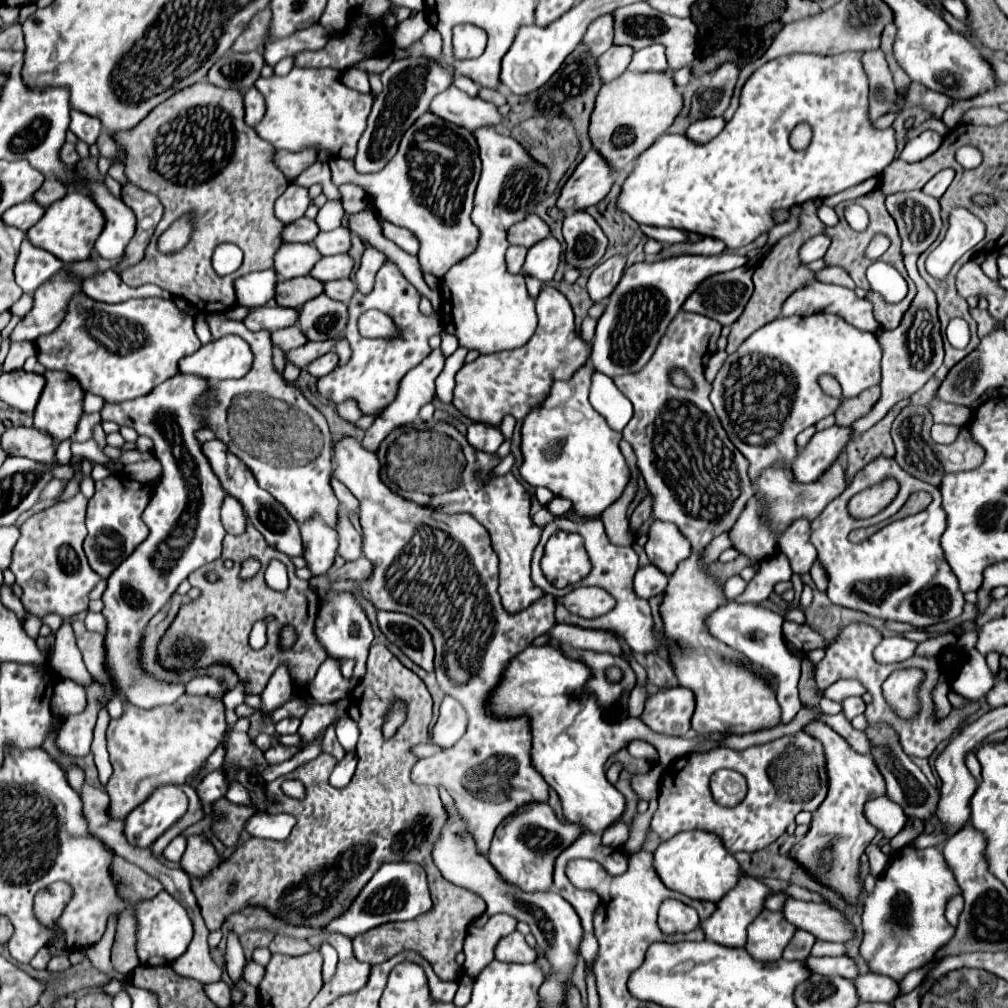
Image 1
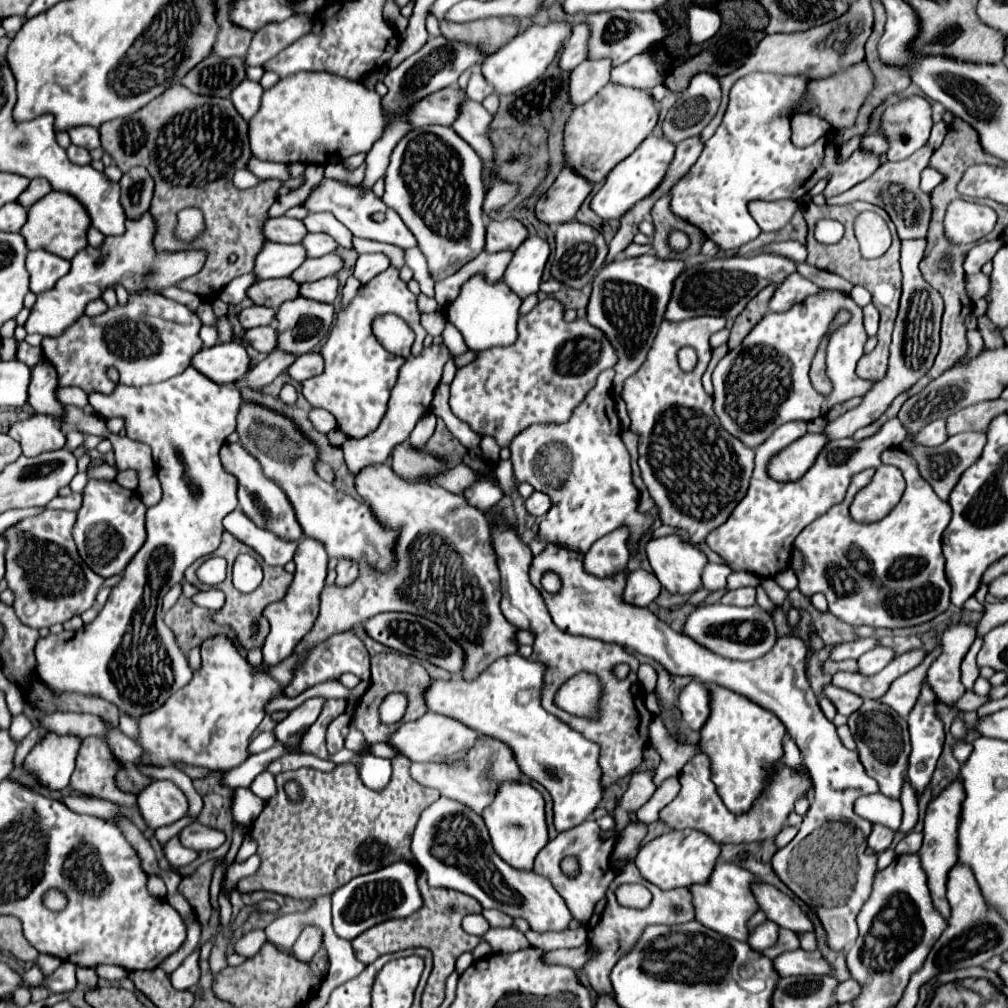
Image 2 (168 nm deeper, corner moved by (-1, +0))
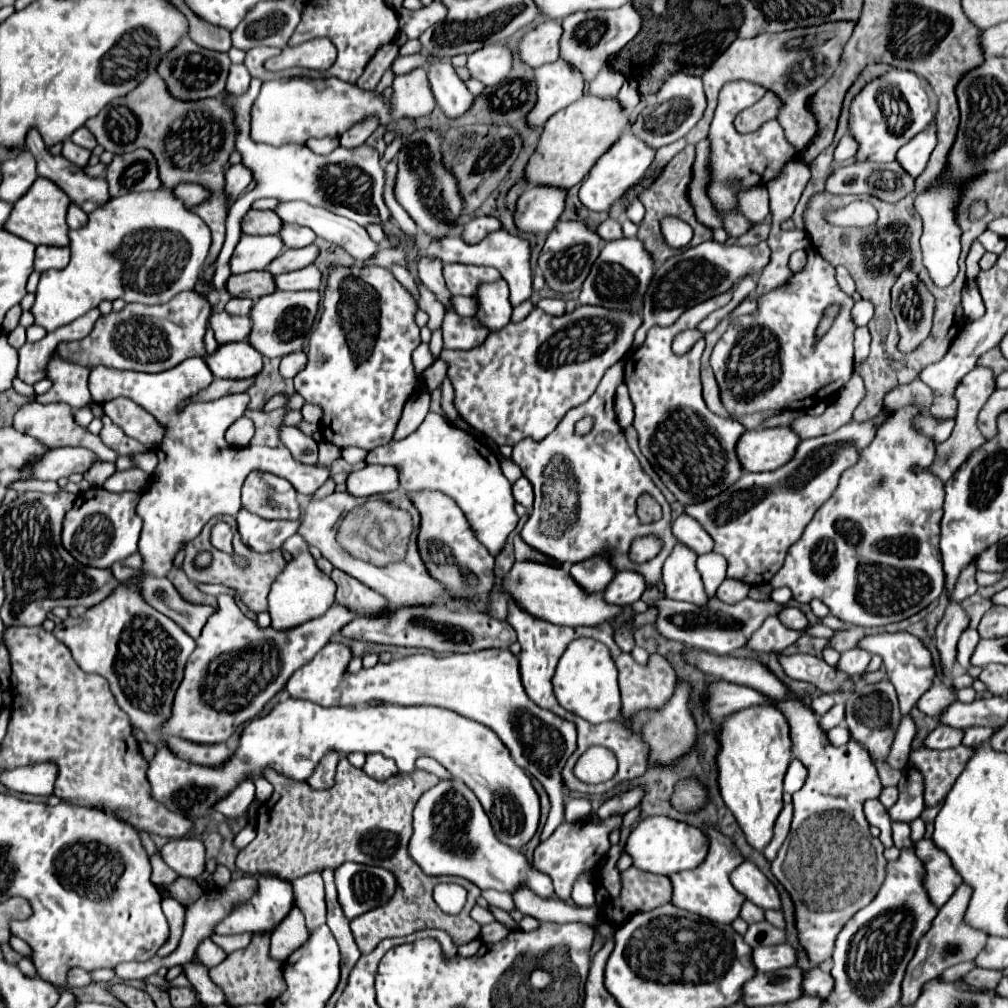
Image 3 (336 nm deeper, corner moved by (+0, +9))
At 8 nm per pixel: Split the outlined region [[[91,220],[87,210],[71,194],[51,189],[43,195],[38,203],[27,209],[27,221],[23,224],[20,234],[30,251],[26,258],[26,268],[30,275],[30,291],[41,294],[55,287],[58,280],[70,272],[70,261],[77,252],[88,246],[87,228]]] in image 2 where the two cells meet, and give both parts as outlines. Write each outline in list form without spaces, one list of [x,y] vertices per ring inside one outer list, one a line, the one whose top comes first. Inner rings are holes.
[[[51,189],[49,194],[43,195],[38,203],[27,209],[27,221],[23,224],[20,234],[25,238],[29,251],[45,250],[55,256],[71,261],[77,252],[88,246],[87,228],[91,220],[87,210],[71,194]]]
[[[45,250],[30,251],[26,258],[30,291],[37,295],[51,290],[59,279],[70,272],[71,266],[70,261]]]

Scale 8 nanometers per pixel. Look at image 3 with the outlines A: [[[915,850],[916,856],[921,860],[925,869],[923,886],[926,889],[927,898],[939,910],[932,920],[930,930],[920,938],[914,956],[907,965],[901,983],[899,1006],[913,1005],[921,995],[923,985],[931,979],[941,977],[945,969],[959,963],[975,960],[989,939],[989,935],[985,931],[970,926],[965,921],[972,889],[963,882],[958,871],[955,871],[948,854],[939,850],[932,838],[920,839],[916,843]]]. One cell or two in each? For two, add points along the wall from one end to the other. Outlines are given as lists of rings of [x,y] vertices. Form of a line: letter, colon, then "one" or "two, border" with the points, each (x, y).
A: two, border (963, 882), (951, 895), (939, 908)

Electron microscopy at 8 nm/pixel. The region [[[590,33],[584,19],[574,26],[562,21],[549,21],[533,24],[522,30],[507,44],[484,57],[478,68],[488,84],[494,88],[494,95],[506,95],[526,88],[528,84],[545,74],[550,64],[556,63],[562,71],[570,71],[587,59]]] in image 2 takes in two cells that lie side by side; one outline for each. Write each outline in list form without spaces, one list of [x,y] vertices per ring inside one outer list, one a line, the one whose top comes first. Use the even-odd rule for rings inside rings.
[[[584,19],[572,26],[571,35],[565,40],[555,61],[560,70],[573,70],[587,59],[589,36],[589,28]]]
[[[545,20],[545,22],[533,24],[522,30],[507,44],[499,48],[499,51],[484,57],[478,68],[488,84],[494,88],[494,95],[500,96],[518,92],[543,76],[547,67],[550,67],[550,64],[558,59],[558,52],[561,51],[565,40],[568,40],[571,35],[571,29],[572,25],[564,21]]]

